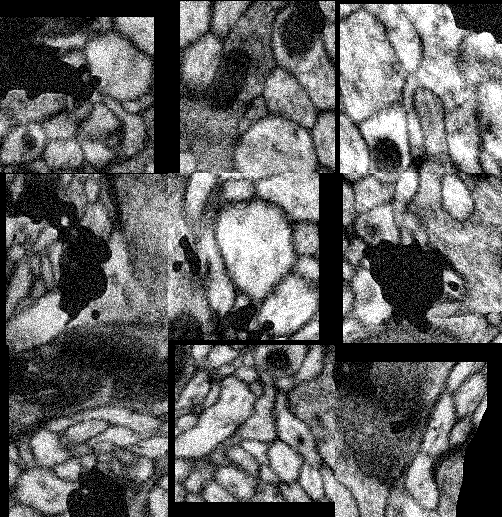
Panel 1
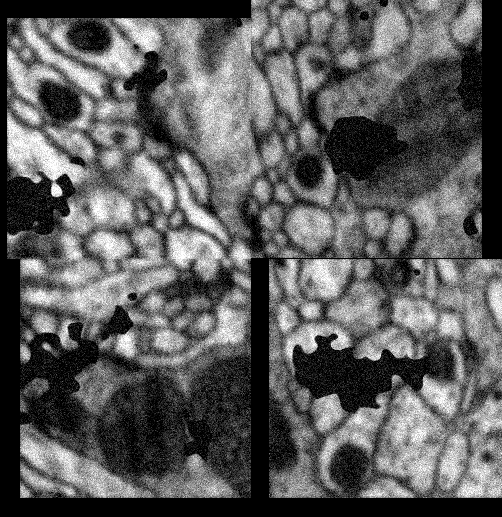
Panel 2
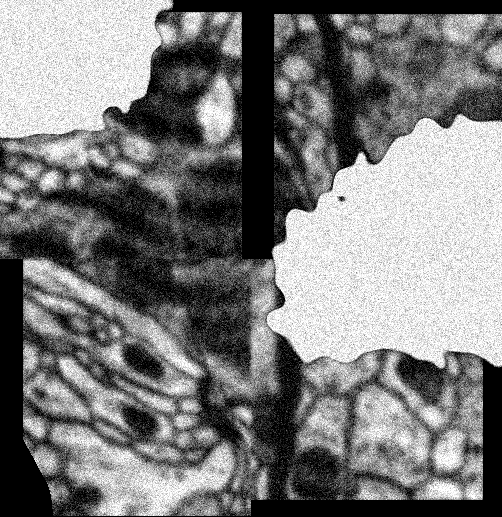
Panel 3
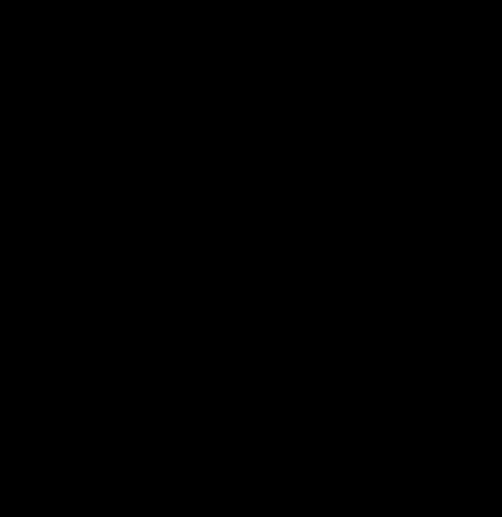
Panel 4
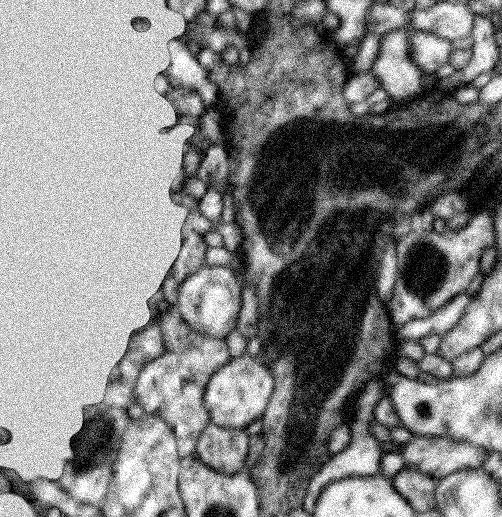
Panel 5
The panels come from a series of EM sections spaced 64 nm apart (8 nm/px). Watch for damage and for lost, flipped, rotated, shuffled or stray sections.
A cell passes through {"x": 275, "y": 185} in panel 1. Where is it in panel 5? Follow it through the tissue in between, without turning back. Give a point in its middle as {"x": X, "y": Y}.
{"x": 188, "y": 359}

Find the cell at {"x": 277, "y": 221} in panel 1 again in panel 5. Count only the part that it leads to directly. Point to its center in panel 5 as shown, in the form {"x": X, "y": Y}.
{"x": 208, "y": 302}

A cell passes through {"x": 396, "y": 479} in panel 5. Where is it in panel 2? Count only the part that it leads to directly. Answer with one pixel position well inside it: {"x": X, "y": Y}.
{"x": 149, "y": 242}

